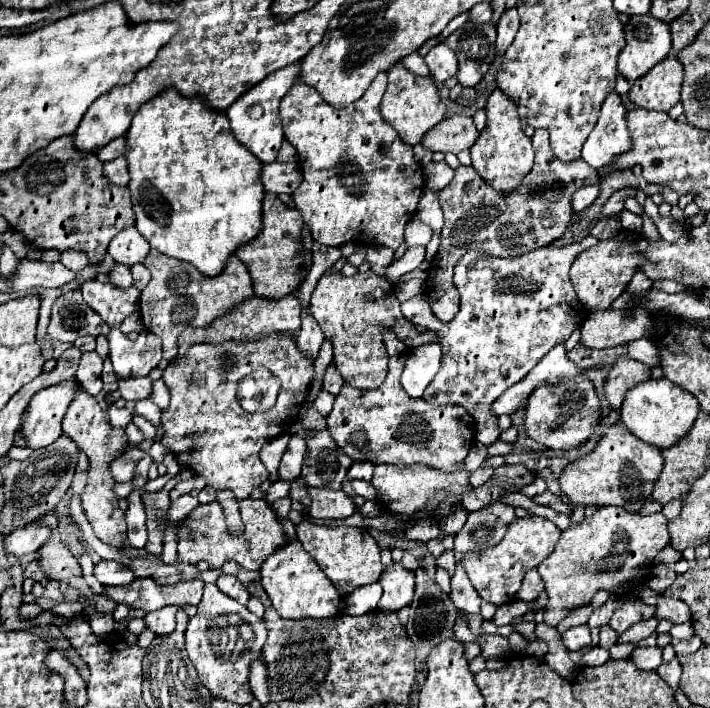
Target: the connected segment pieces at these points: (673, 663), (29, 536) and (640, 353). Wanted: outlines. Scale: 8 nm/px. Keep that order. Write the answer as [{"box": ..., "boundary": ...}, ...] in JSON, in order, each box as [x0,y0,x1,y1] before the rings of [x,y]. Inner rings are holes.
[{"box":[657,658,681,690],"boundary":[[[677,658],[669,660],[669,662],[663,662],[659,668],[657,668],[657,674],[673,688],[677,690],[679,688],[679,680],[681,680],[681,664]]]},{"box":[5,522,51,556],"boundary":[[[31,522],[23,528],[15,528],[11,534],[5,536],[5,550],[11,556],[25,556],[31,552],[37,552],[43,544],[47,544],[51,538],[51,528],[47,524]]]},{"box":[627,340,659,366],"boundary":[[[637,340],[637,342],[629,342],[627,344],[627,354],[633,360],[639,360],[647,366],[659,366],[659,352],[657,346],[649,340]]]}]

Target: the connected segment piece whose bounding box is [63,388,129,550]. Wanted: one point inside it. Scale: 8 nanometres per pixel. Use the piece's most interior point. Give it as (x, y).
(85, 423)

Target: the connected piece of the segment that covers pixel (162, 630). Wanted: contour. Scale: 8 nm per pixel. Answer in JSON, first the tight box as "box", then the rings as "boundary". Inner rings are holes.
{"box":[145,606,179,636],"boundary":[[[165,606],[161,610],[155,610],[149,612],[145,616],[145,622],[147,622],[147,628],[153,630],[157,636],[165,636],[165,634],[171,634],[175,630],[176,620],[175,614],[177,614],[179,608],[175,606]]]}

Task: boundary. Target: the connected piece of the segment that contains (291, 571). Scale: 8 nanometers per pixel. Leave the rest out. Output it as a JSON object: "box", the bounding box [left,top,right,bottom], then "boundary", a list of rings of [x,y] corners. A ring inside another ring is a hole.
{"box":[259,542,341,620],"boundary":[[[287,542],[281,550],[277,550],[267,558],[267,562],[261,566],[259,572],[263,578],[263,588],[281,618],[287,620],[331,618],[339,614],[341,596],[337,594],[329,578],[323,574],[323,570],[303,550],[301,542]]]}

